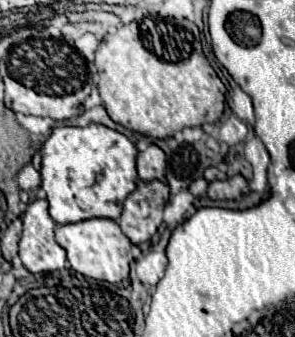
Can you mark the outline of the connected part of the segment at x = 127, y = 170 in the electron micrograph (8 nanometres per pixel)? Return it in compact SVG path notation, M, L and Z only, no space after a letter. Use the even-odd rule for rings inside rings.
M102 124L54 128L40 154L40 186L48 196L48 212L56 224L72 224L88 218L118 220L126 196L136 190L136 146L124 134Z

